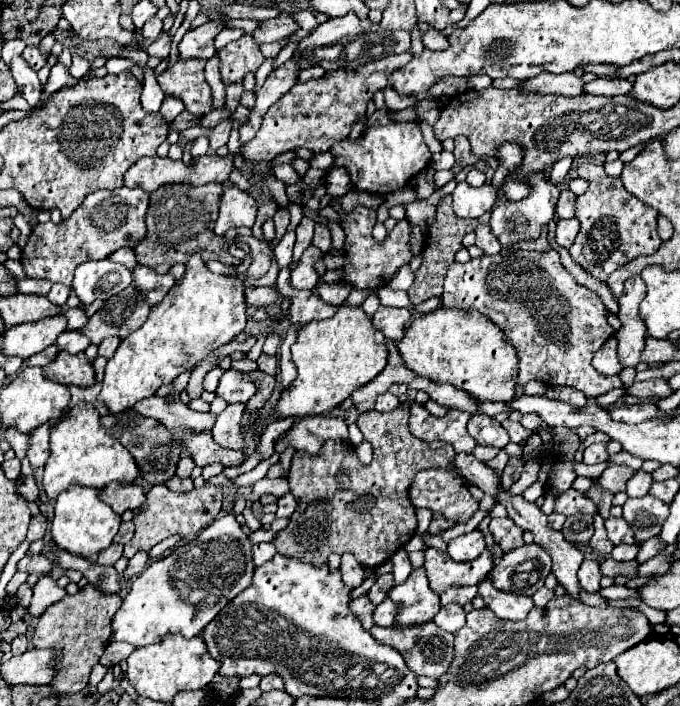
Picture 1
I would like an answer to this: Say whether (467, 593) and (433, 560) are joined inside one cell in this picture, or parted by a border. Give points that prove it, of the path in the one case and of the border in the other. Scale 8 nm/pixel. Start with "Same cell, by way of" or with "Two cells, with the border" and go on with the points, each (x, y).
Two cells, with the border (439, 595), (442, 595), (447, 589), (477, 585)

